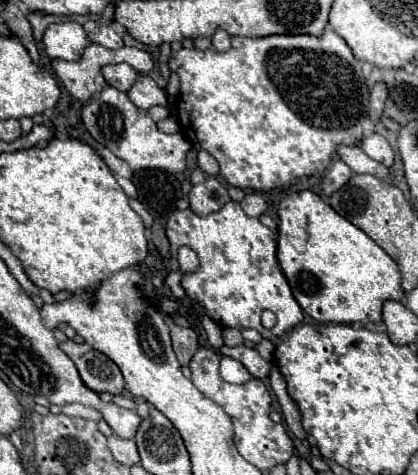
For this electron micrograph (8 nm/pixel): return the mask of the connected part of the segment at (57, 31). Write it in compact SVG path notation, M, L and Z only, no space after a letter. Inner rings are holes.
M78 22L50 24L44 32L42 44L50 58L76 62L82 58L82 52L88 46L88 34Z

